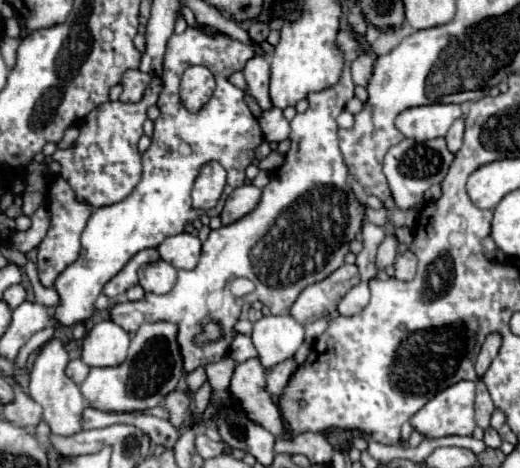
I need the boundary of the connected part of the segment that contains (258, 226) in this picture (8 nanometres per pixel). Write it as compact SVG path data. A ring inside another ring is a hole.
M347 29L339 31L337 45L345 53L343 75L335 87L311 93L307 97L309 109L295 115L291 121L291 147L285 163L263 189L257 207L239 221L211 231L203 243L199 265L193 271L179 271L179 279L169 293L145 293L141 301L117 303L111 309L111 319L129 333L137 331L143 321L175 321L179 325L177 341L181 345L185 371L205 367L229 355L229 345L237 335L235 323L245 303L245 299L235 299L231 295L231 279L249 277L257 285L253 293L255 299L267 305L273 315L287 313L305 287L323 281L343 265L349 243L361 233L365 205L355 197L351 185L347 185L349 169L337 143L335 119L345 109L347 101L353 99L355 85L351 81L351 63L365 51L357 35ZM211 319L223 323L225 337L217 343L195 345L193 337Z

